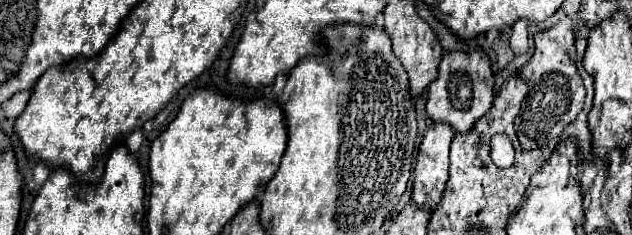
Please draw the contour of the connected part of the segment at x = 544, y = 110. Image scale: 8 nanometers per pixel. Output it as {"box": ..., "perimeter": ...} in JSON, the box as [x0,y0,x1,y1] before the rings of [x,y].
{"box":[514,19,586,151],"perimeter":[[[560,19],[552,29],[536,33],[534,41],[536,41],[534,55],[520,71],[520,77],[528,85],[528,93],[526,99],[522,101],[522,109],[514,125],[514,131],[524,151],[540,147],[542,141],[546,143],[552,143],[552,139],[558,141],[564,127],[570,125],[582,111],[586,95],[582,77],[574,65],[576,49],[574,49],[574,27],[570,19]]]}

